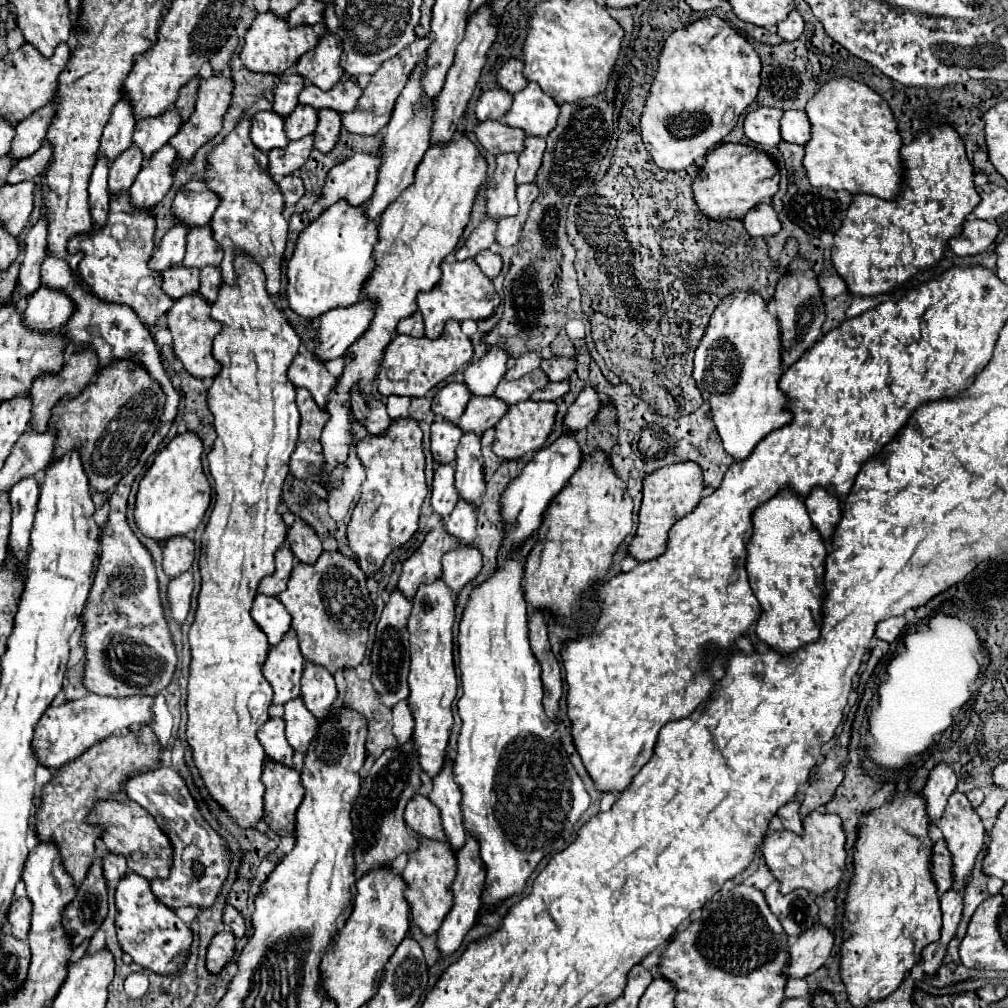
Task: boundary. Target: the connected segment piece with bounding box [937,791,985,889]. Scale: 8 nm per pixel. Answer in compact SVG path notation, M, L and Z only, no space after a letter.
M955 791L951 797L949 797L949 803L943 811L943 817L937 825L943 833L943 839L947 843L947 849L951 853L951 859L953 859L953 889L959 889L961 883L969 883L969 877L971 877L971 869L975 865L975 857L977 853L981 851L983 847L983 839L985 839L985 829L983 829L983 823L979 819L977 813L973 813L973 807L969 803L969 799Z

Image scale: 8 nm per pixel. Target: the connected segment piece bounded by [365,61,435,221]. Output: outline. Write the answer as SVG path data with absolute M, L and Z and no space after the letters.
M419 61L417 67L413 69L413 75L411 75L407 87L403 89L401 97L397 99L391 121L387 125L387 133L383 137L381 167L379 167L379 173L377 173L377 185L375 185L373 197L365 203L365 215L371 221L377 221L381 217L381 213L413 183L413 173L415 173L417 165L421 163L421 157L429 149L429 131L431 131L431 117L433 117L435 105L431 101L431 105L427 103L425 109L419 109L419 103L423 103L421 85L417 81L417 79L421 79L421 69L423 69L423 65Z

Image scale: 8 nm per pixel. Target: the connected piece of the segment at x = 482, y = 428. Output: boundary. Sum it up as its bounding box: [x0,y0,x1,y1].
[459,397,507,435]

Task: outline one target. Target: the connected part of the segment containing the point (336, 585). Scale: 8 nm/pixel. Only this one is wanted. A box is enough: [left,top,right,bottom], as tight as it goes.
[277,519,375,675]

